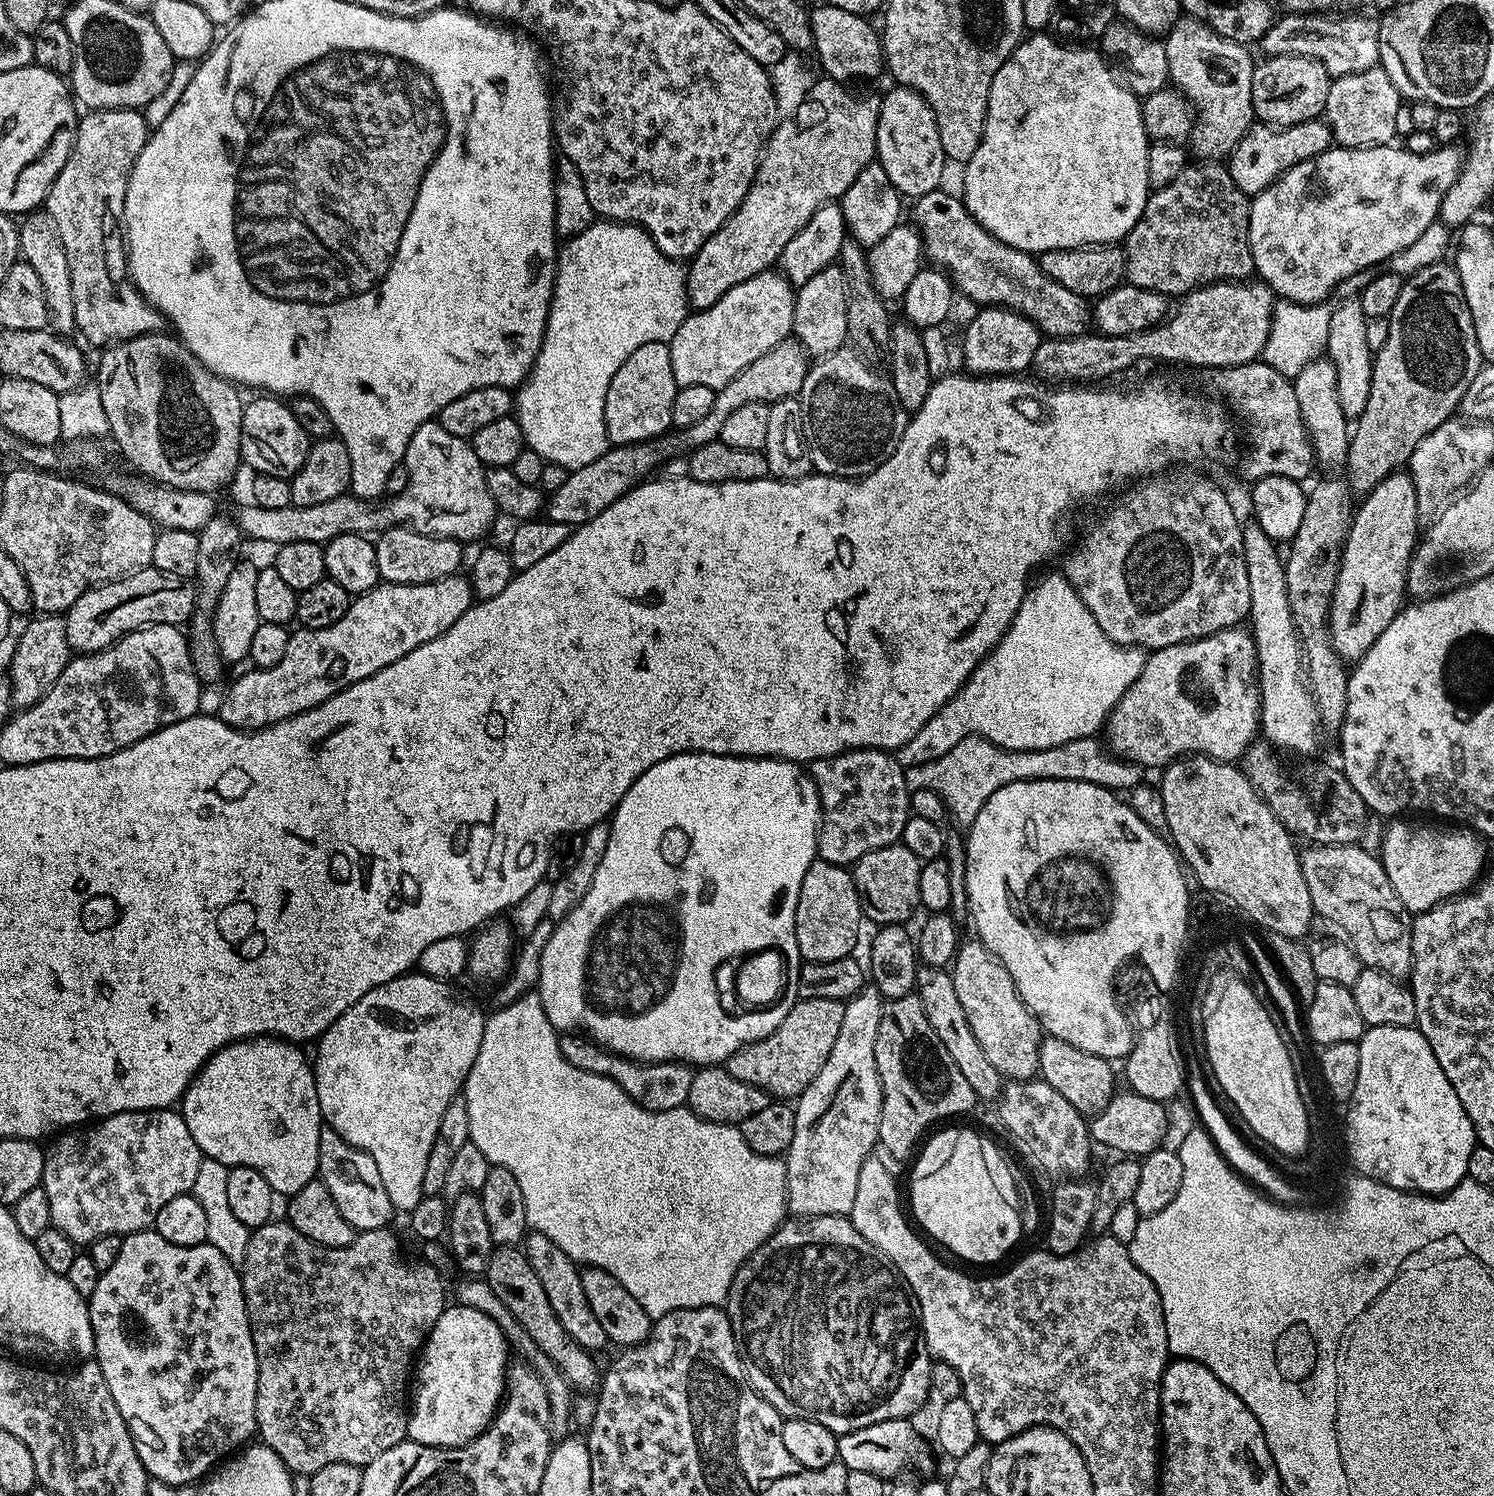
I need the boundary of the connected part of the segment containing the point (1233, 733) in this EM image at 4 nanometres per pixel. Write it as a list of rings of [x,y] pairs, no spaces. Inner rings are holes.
[[[1237,626],[1205,636],[1203,640],[1187,640],[1174,646],[1157,648],[1145,659],[1144,673],[1122,694],[1106,721],[1106,744],[1115,755],[1143,766],[1163,769],[1185,754],[1211,756],[1213,760],[1237,761],[1248,745],[1257,739],[1261,727],[1258,696],[1248,689],[1248,680],[1238,665],[1249,658],[1253,647],[1251,631]]]

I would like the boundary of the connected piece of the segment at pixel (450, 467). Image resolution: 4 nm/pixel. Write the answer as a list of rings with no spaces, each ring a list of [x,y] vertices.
[[[438,422],[418,426],[402,463],[408,469],[406,490],[383,502],[375,504],[351,494],[330,498],[330,502],[318,502],[318,506],[293,506],[282,510],[266,510],[248,502],[240,513],[235,513],[236,525],[247,539],[249,536],[271,546],[299,540],[323,546],[342,534],[379,534],[385,528],[397,526],[407,526],[427,536],[448,536],[461,542],[487,534],[492,519],[498,516],[497,504],[487,488],[485,465],[480,463],[478,454],[474,454],[465,437],[450,434],[450,430]]]

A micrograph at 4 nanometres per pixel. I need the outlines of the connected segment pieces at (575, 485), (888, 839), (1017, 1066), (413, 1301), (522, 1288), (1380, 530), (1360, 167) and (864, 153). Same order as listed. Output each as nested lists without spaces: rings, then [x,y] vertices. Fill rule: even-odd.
[[[665,434],[657,436],[655,440],[643,440],[637,444],[622,444],[609,447],[607,452],[594,458],[590,466],[573,468],[568,473],[566,482],[563,486],[558,486],[546,500],[547,519],[554,522],[562,522],[569,526],[579,526],[588,524],[606,506],[618,502],[630,489],[635,488],[637,484],[649,479],[656,467],[658,469],[677,455],[680,440],[676,434]]]
[[[849,748],[837,756],[813,760],[810,775],[820,795],[820,834],[816,838],[819,859],[841,866],[855,865],[862,854],[878,850],[882,846],[897,843],[904,835],[904,827],[910,818],[910,789],[904,777],[905,765],[891,751],[883,748]]]
[[[979,939],[961,943],[950,968],[958,1002],[966,1010],[966,1022],[978,1038],[978,1046],[1000,1075],[1012,1082],[1033,1079],[1040,1070],[1040,1042],[1042,1029],[1036,1015],[1024,1005],[1014,986],[1014,978],[1006,966]]]
[[[273,1219],[249,1235],[246,1258],[239,1269],[248,1321],[254,1338],[254,1350],[258,1358],[256,1432],[262,1443],[282,1458],[289,1472],[301,1472],[301,1477],[304,1478],[322,1470],[322,1466],[330,1466],[330,1462],[350,1462],[363,1466],[378,1458],[378,1454],[390,1450],[390,1446],[398,1446],[407,1437],[410,1408],[406,1400],[404,1404],[404,1395],[407,1392],[409,1395],[410,1392],[410,1373],[424,1341],[428,1339],[428,1332],[434,1326],[434,1322],[438,1322],[446,1307],[444,1280],[440,1277],[441,1269],[427,1262],[407,1264],[400,1257],[400,1240],[392,1233],[391,1227],[361,1232],[356,1240],[345,1248],[323,1248],[321,1244],[310,1242],[310,1238],[298,1234],[298,1230],[294,1230],[292,1224],[280,1220]]]
[[[501,1244],[493,1247],[488,1256],[488,1264],[482,1273],[491,1290],[505,1304],[507,1311],[514,1314],[521,1326],[528,1331],[533,1342],[554,1360],[560,1375],[570,1383],[573,1389],[592,1388],[598,1384],[596,1364],[591,1360],[589,1349],[575,1344],[566,1334],[562,1322],[558,1322],[558,1314],[554,1314],[554,1306],[550,1306],[550,1298],[546,1298],[546,1290],[542,1290],[542,1281],[534,1274],[534,1266],[530,1266],[530,1258],[524,1253],[523,1247],[515,1244]]]
[[[1397,470],[1391,472],[1386,478],[1382,478],[1382,482],[1378,482],[1378,486],[1374,486],[1374,490],[1370,490],[1359,504],[1342,544],[1340,573],[1336,579],[1336,589],[1328,611],[1328,639],[1333,650],[1345,662],[1361,660],[1370,650],[1370,646],[1378,642],[1382,630],[1386,630],[1386,626],[1390,626],[1390,622],[1400,612],[1406,600],[1408,564],[1412,560],[1413,551],[1418,543],[1416,499],[1412,477],[1407,471]]]
[[[1333,146],[1328,151],[1315,156],[1313,160],[1298,162],[1286,174],[1282,174],[1266,190],[1262,190],[1257,196],[1251,197],[1248,209],[1248,241],[1250,242],[1250,254],[1252,255],[1252,266],[1255,275],[1263,283],[1272,289],[1277,297],[1285,300],[1293,300],[1299,304],[1319,304],[1329,299],[1328,295],[1339,286],[1343,280],[1348,280],[1351,276],[1356,276],[1359,272],[1364,272],[1367,268],[1372,268],[1375,264],[1382,265],[1398,254],[1400,250],[1406,249],[1412,242],[1421,237],[1422,232],[1428,226],[1438,220],[1440,214],[1440,203],[1450,188],[1456,181],[1456,176],[1460,172],[1462,163],[1462,152],[1456,146],[1440,146],[1430,153],[1418,154],[1410,153],[1404,146],[1377,146],[1374,148],[1342,148]]]
[[[826,76],[817,79],[793,115],[779,119],[759,157],[756,176],[752,179],[746,198],[742,198],[734,214],[730,214],[726,223],[696,251],[695,256],[691,257],[686,275],[688,303],[693,309],[714,306],[720,296],[732,287],[754,278],[759,272],[771,269],[784,253],[786,242],[790,242],[790,238],[794,238],[794,234],[798,234],[798,230],[802,230],[802,226],[810,222],[812,215],[824,204],[831,204],[843,198],[846,190],[850,190],[854,178],[858,178],[858,174],[862,174],[862,170],[876,160],[880,100],[860,100],[853,106],[852,112],[848,108],[832,112],[829,104],[832,100],[831,94],[828,93],[829,85],[834,90],[842,86],[841,81]]]

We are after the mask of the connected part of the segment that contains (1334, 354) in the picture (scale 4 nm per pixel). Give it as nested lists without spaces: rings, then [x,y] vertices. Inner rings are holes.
[[[1359,299],[1344,300],[1333,307],[1328,335],[1327,359],[1331,360],[1336,371],[1338,402],[1345,416],[1355,418],[1366,410],[1366,398],[1370,398],[1372,381],[1372,361],[1374,352],[1366,344],[1366,326],[1369,316],[1365,314]]]

